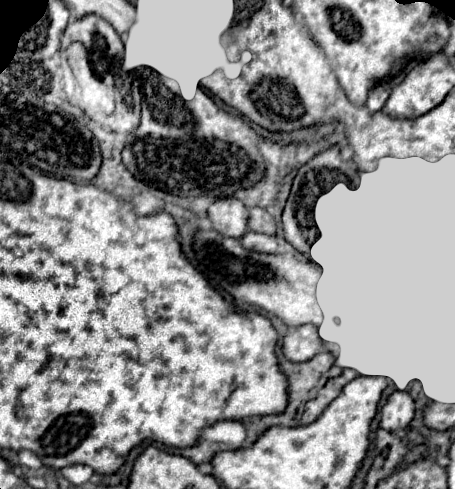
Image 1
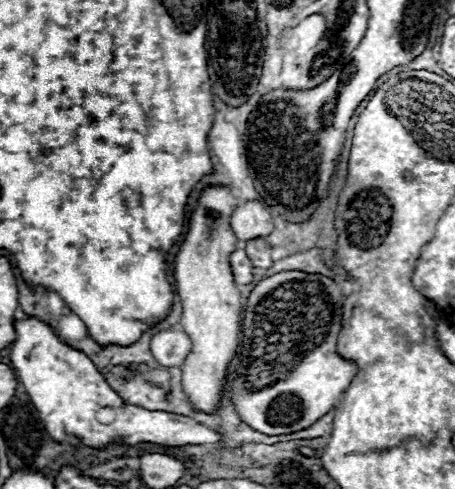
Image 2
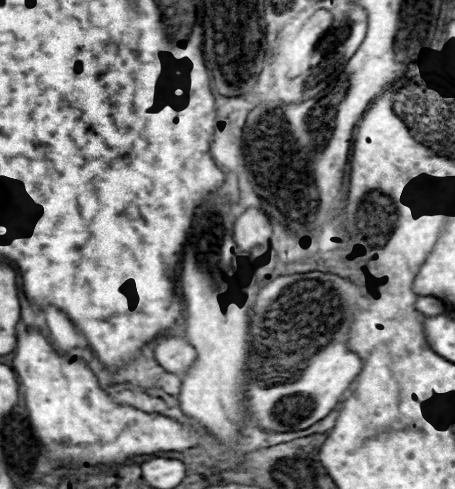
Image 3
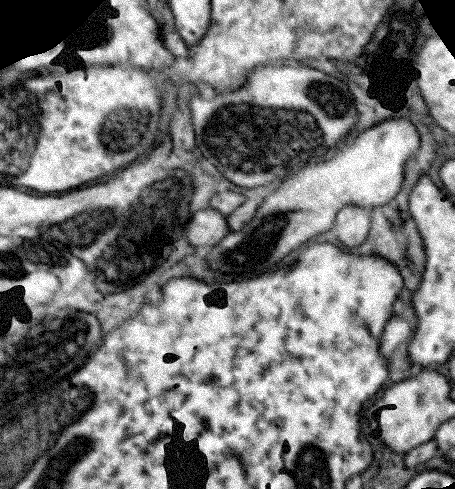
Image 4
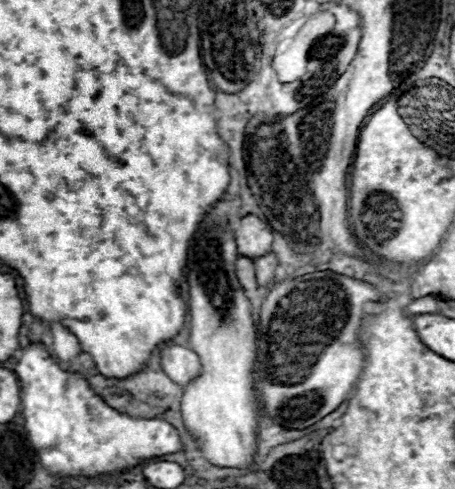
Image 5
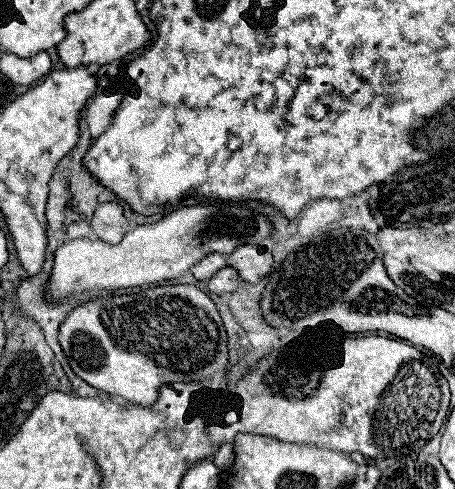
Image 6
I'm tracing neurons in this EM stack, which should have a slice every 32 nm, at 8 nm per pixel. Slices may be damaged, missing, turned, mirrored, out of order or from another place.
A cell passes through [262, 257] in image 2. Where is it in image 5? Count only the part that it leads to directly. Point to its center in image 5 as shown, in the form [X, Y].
[266, 268]

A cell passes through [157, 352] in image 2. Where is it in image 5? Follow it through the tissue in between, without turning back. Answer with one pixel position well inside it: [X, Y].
[182, 365]

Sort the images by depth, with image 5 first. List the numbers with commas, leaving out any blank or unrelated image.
5, 4, 1, 3, 6, 2

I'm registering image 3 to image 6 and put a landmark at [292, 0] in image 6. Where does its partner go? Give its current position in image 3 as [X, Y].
[11, 114]

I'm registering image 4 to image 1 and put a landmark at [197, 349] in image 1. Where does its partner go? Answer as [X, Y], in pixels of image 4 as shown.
[303, 323]

